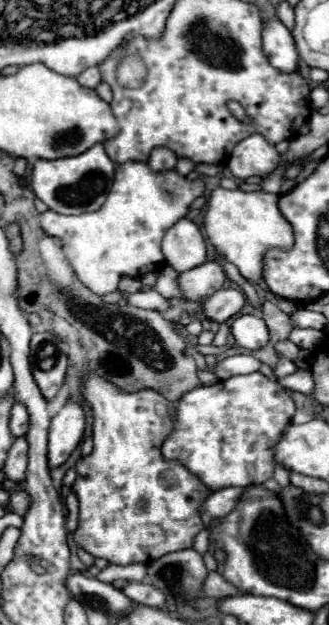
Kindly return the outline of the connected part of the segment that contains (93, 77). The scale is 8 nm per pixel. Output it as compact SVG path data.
M89 67L85 69L77 81L83 85L83 87L89 87L89 89L95 89L99 83L101 83L101 75L99 75L99 67Z

